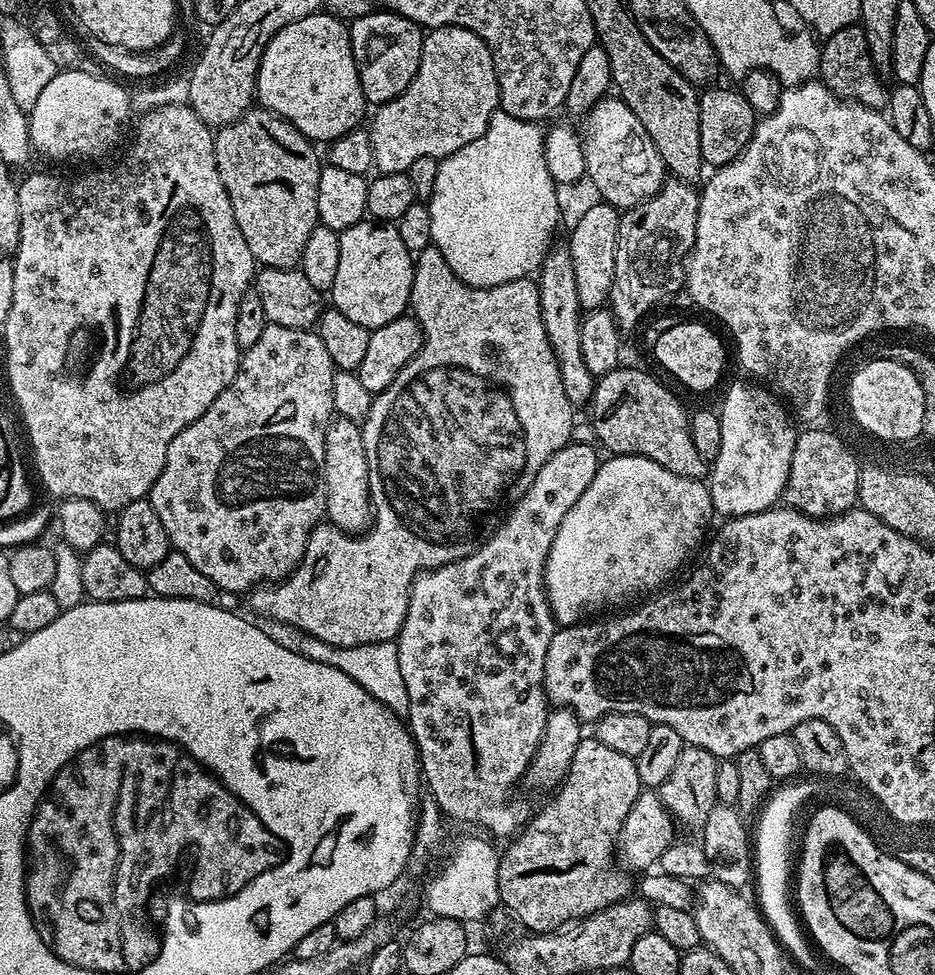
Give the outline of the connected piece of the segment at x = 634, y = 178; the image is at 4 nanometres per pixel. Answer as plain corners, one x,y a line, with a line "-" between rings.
607,96
599,100
586,118
588,126
584,131
584,167
587,179
591,180
599,196
605,203
612,204
621,210
627,210
648,200
664,185
666,169
662,162
662,154
658,154
654,142
650,142
650,134
646,134
642,122
634,112
616,96

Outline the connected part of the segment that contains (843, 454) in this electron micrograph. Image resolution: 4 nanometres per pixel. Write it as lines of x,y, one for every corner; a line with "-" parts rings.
824,428
801,431
796,438
783,503
795,512
821,518
850,512
858,504
861,469
861,462
856,461
855,454
834,433

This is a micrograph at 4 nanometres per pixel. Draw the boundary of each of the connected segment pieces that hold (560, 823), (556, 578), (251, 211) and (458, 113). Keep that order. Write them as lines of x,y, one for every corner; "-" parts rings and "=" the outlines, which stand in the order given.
585,738
580,741
578,751
574,753
574,762
570,762
568,772
565,774
562,783
555,789
552,801
541,810
540,813
533,815
528,823
520,829
518,835
511,841
512,844
508,849
503,849
500,857
500,865
498,866
498,890
500,891
500,903
510,906
510,910
514,910
514,914
518,914
518,918
522,918
525,929
529,933
552,932
558,926
562,926
571,920
580,920
584,916
594,914
598,910
602,910
611,904
618,904
621,900
629,895
628,892
633,891
634,884
628,881
629,873
623,867
614,863
614,857
618,852
618,841
620,839
620,831
626,822
626,814
630,814
630,806
634,806
634,802
639,798
642,791
642,785
638,778
638,770
633,757
626,754
620,754
617,750
610,749
600,740
595,738
=
615,454
607,458
609,460
605,459
594,474
594,482
586,486
570,514
562,518
562,526
558,526
546,558
544,593
548,596
552,617
560,626
581,623
587,617
584,615
595,608
620,610
635,605
663,589
667,585
664,583
683,566
684,559
696,547
701,547
704,527
714,517
707,483
670,474
670,470
658,466
658,462
650,462
650,458
=
251,108
244,113
242,117
234,123
223,125
213,137
215,142
215,165
218,166
218,174
222,179
222,186
227,191
227,196
230,198
231,209
234,210
235,222
238,224
239,230
242,231
242,236
246,240
246,244
250,249
253,261
261,267
274,269
288,269
297,267
304,250
304,245
310,238
310,232
319,225
318,208
318,178
320,177
320,169
322,160
318,158
317,152
314,150
315,145
307,136
302,135
300,131
289,123
288,120
282,119
280,116
274,115
265,108
=
458,26
431,29
424,37
422,58
418,62
414,78
404,87
403,92
388,98
377,110
370,125
370,142
374,148
372,163
375,171
407,172
411,164
418,162
418,158
443,158
462,150
462,146
486,134
486,126
490,126
490,118
499,106
498,78
488,43
478,38
478,34

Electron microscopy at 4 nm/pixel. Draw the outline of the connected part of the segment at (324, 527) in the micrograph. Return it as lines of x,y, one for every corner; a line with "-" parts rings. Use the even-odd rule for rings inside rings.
430,247
421,252
415,253
414,263
412,266
412,299
410,301
411,315
415,316
416,321
420,323
420,328
424,331
424,344
418,350
418,354
386,386
384,392
377,392
372,397
372,405
368,411
368,416
362,421
362,431
364,433
364,449
366,450
366,462
368,463
368,496
372,500
372,510
374,519
370,527
363,534
353,534
344,532
336,528
330,522
321,522
317,524
314,531
308,536
308,545
304,551
304,557
291,576
285,576
282,580
269,583
267,586
257,586
251,589
252,608
260,616
269,616
272,620
277,620
280,624
293,624
296,628
301,628
304,636
313,636
322,642
330,642
330,646
339,648
349,648
359,644
377,644
387,640
395,641
400,635
400,628
404,625
406,610
408,609
408,599
412,589
412,581
420,575
421,572
427,572
429,568
441,568
444,564
449,564
455,560
466,558
474,554
496,533
496,529
504,522
504,517
512,511
514,505
520,501
530,490
538,470
548,459
558,450
562,450
573,439
572,436
572,412
574,405
570,398
566,398
566,390
562,390
562,378
558,370
556,356
552,352
552,347
546,334
546,326
542,322
542,306
540,305
540,285
535,279
525,278
523,280
511,280
505,284
499,284
493,288
475,288
466,282
462,282
446,266
446,258
436,247
-
484,380
493,380
498,387
504,388
508,397
501,398
498,408
502,412
512,414
512,424
520,428
521,444
512,444
516,440
514,433
504,432
499,436
496,432
488,429
488,423
492,420
492,407
495,406
496,400
488,396
488,384
-
469,382
476,383
476,388
470,388
-
432,456
440,456
444,464
428,464
-
408,460
420,460
424,464
408,464

